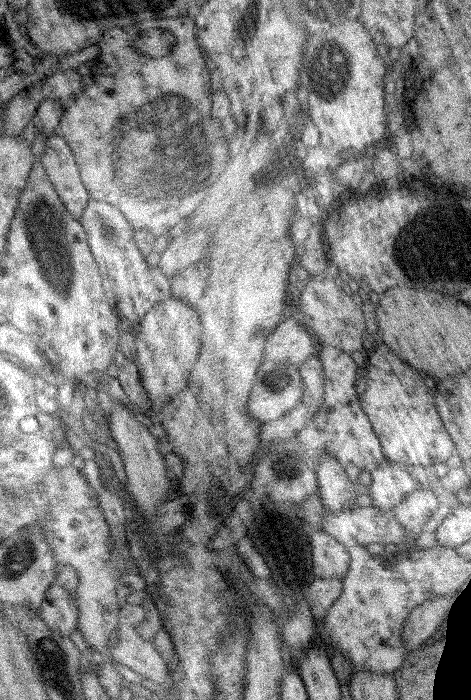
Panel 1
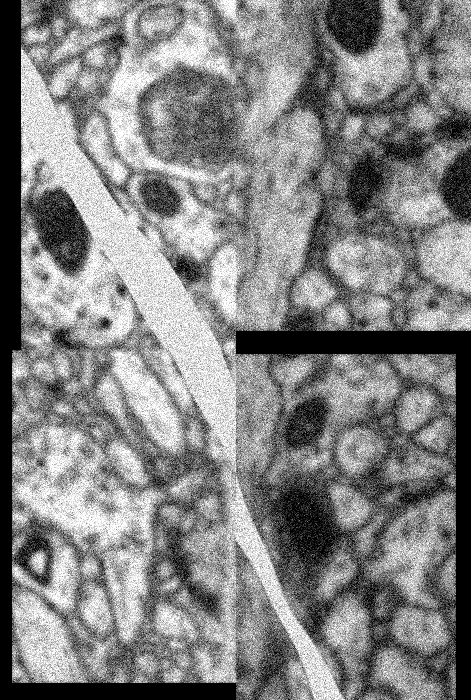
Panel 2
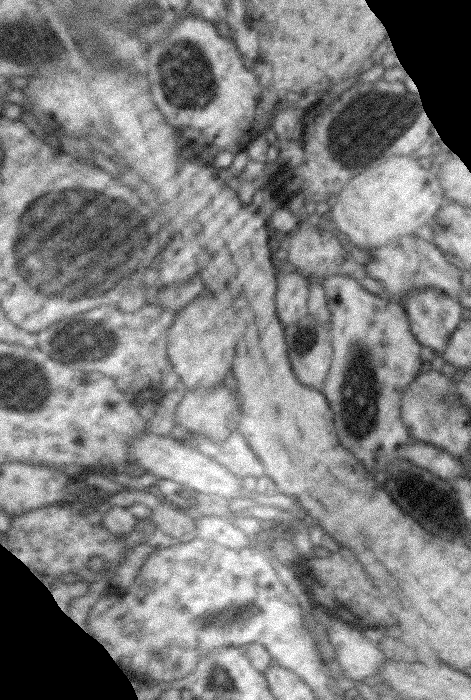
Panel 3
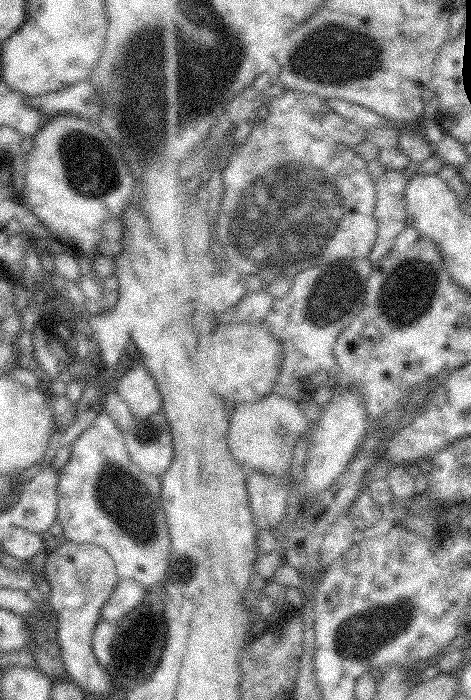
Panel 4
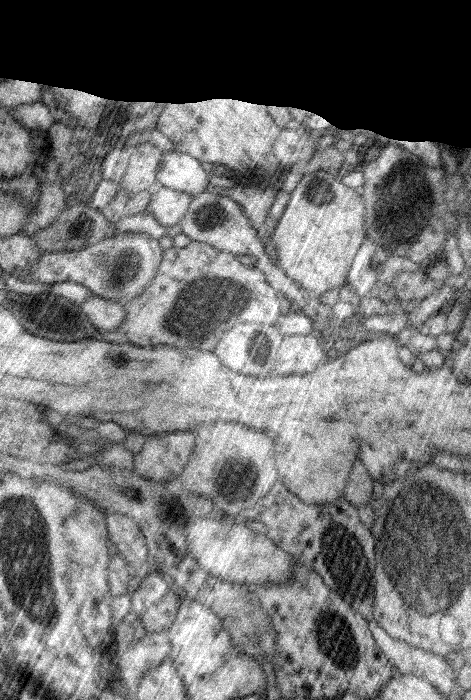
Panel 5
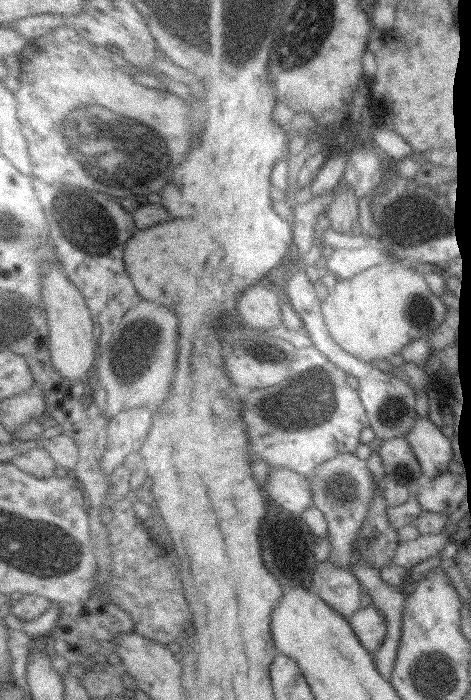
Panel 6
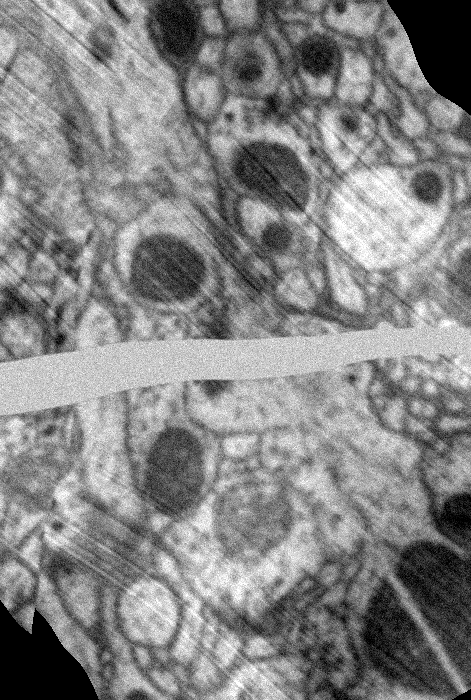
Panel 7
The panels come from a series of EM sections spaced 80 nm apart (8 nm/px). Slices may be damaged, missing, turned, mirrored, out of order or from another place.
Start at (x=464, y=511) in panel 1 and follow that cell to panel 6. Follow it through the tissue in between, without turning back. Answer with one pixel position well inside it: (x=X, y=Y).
(x=434, y=451)

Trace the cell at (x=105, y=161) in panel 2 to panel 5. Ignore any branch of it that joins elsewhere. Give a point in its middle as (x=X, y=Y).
(x=405, y=660)

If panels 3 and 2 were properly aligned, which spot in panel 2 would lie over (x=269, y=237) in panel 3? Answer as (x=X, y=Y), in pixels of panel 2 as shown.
(x=327, y=217)

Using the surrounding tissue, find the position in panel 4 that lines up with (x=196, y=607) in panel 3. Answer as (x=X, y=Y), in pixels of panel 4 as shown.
(x=389, y=601)

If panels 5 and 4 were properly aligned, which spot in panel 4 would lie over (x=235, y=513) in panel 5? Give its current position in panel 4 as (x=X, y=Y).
(x=308, y=428)

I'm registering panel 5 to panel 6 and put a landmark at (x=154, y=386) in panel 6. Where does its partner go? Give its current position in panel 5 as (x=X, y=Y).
(x=207, y=434)

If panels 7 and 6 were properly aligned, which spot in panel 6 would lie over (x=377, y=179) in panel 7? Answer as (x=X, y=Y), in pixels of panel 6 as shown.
(x=385, y=346)

